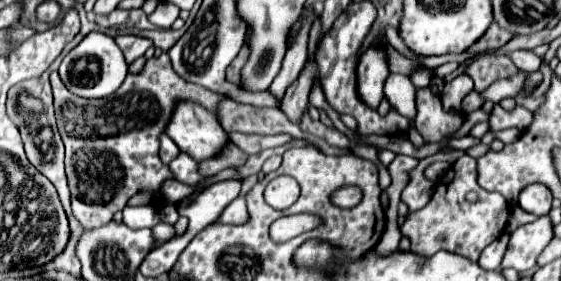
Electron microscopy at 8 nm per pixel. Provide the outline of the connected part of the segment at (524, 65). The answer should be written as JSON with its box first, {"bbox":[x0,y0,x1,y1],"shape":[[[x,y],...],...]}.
{"bbox":[509,49,541,73],"shape":[[[519,49],[519,51],[513,51],[509,53],[511,61],[525,73],[531,73],[531,71],[537,71],[539,65],[541,65],[541,59],[531,51],[531,49]]]}

